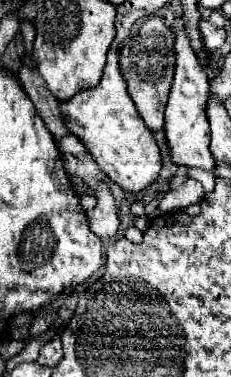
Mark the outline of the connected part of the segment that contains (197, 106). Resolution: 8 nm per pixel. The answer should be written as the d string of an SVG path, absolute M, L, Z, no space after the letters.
M177 18L173 24L175 32L175 54L177 54L177 66L175 66L175 80L169 92L169 102L165 108L165 136L171 148L171 160L175 164L213 170L215 160L209 152L209 120L207 120L207 100L209 100L209 76L199 64L195 52L191 50L189 38L183 30L183 20Z

